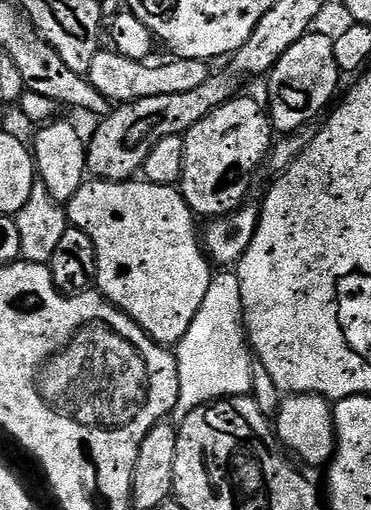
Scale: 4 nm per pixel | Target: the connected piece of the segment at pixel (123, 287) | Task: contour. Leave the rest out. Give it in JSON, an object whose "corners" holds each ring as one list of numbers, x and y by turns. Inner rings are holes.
{"corners":[[88,180,72,199,66,203,66,211,69,223,75,229,86,232,96,249,98,256,98,276,96,286,99,293,103,294,112,305,128,314,137,324,147,332,150,338,159,342,161,346,175,347,186,336,188,329,194,324,194,318,198,316,198,308,202,308,202,300,206,300,206,292,210,292,210,284,214,277,214,266,210,261,203,245,201,235,196,234,196,222,192,209,186,204,183,194,176,186,159,186,147,180,129,180,127,182,110,182,107,180]]}

